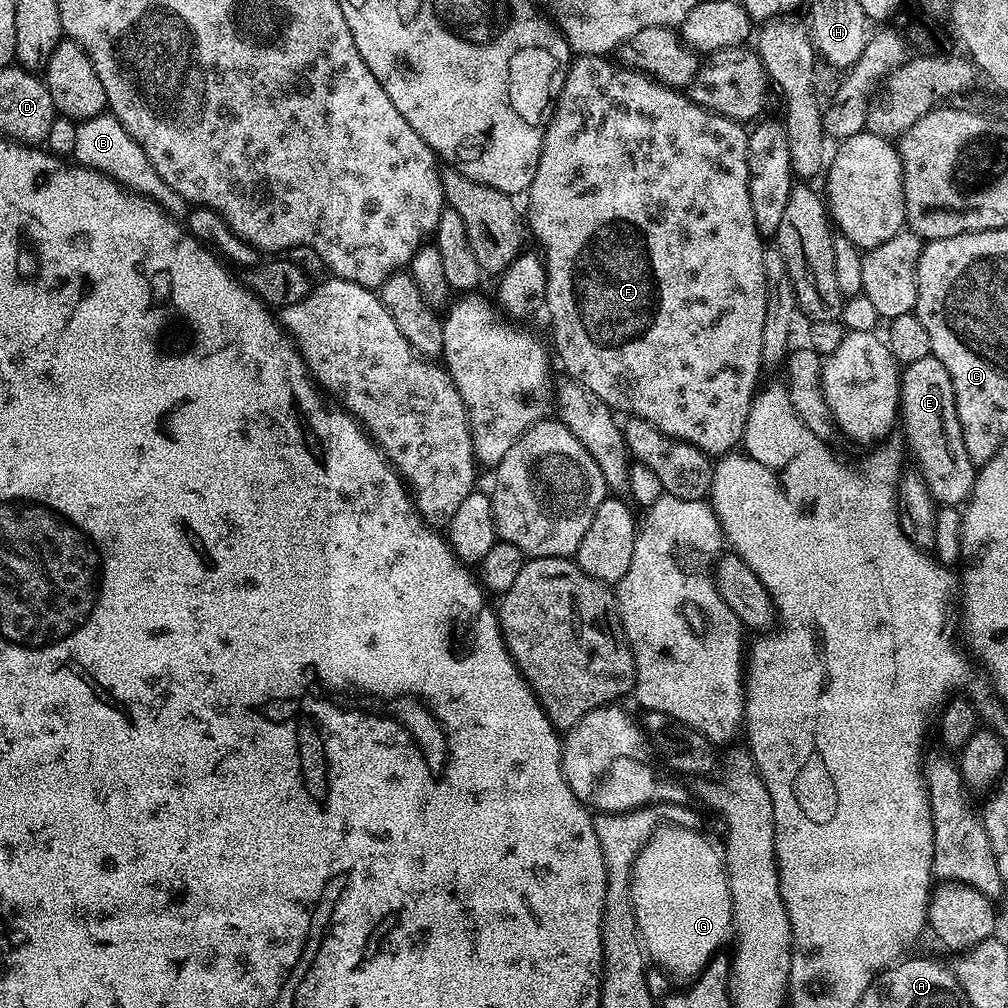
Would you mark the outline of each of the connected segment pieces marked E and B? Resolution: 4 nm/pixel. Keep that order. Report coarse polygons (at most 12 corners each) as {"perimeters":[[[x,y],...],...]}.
{"perimeters":[[[903,365],[902,428],[940,506],[972,495],[977,469],[950,370]],[[111,114],[76,125],[71,159],[162,205],[190,205]]]}

